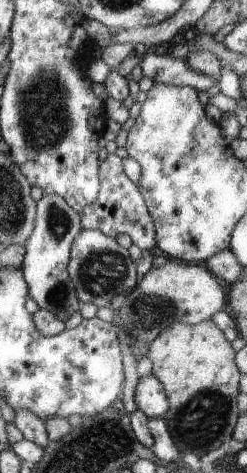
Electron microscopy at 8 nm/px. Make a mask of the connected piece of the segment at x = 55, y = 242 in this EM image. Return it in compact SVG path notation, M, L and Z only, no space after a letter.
M43 194L35 206L35 226L25 243L25 258L21 270L28 286L29 296L36 301L39 309L52 312L60 321L66 323L80 308L67 263L71 245L83 227L79 213L56 194Z

